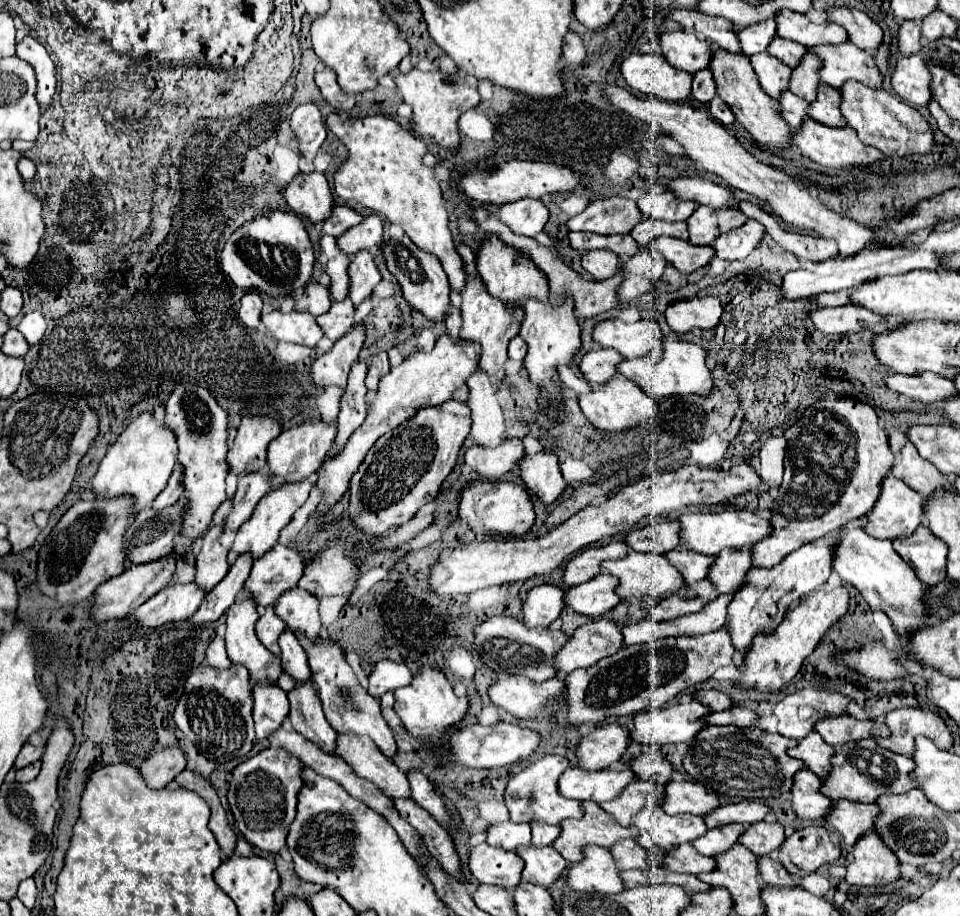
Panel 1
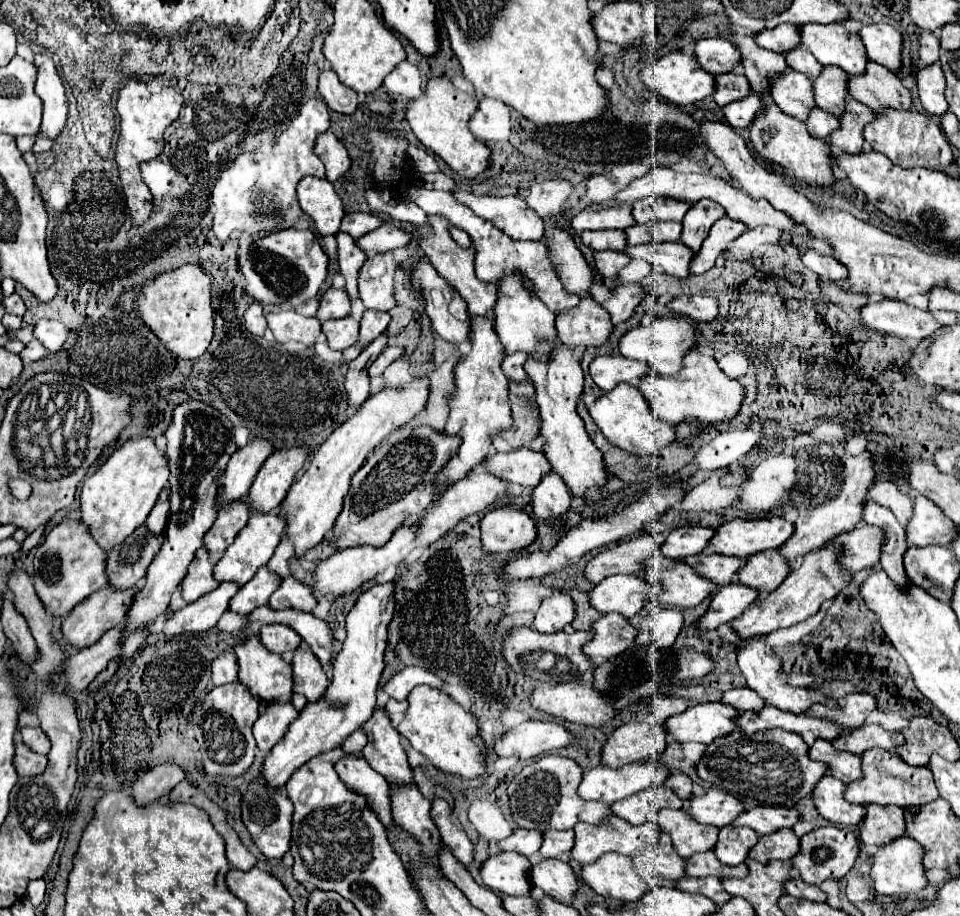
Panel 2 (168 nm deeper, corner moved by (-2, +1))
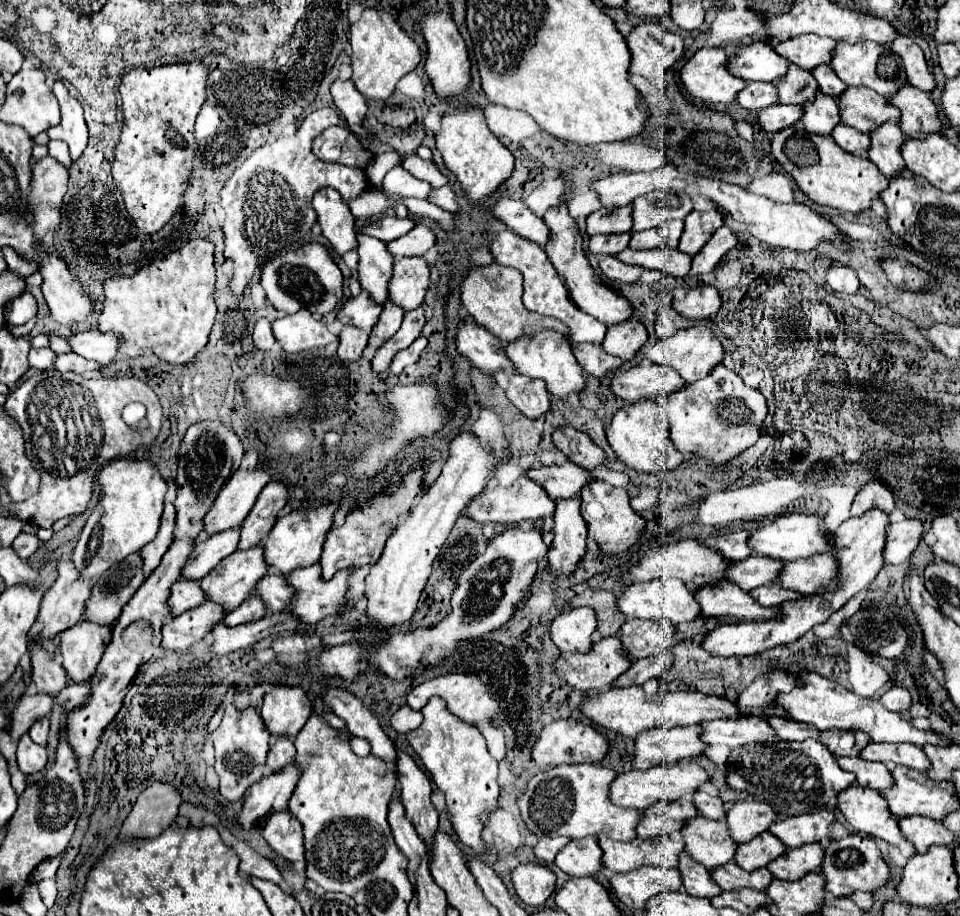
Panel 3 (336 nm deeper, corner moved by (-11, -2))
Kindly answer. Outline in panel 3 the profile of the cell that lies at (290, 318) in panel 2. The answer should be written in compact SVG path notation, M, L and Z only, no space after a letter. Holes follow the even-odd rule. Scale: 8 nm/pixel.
M301 309L293 315L277 319L273 323L273 333L287 353L325 347L337 341L337 337L327 331L325 323L317 321L307 309Z

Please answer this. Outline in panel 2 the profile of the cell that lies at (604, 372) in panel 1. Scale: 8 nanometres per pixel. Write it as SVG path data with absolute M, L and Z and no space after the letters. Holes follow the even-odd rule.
M598 356L590 364L592 380L604 390L610 392L620 382L636 382L650 372L648 364L638 360L628 360L624 356Z

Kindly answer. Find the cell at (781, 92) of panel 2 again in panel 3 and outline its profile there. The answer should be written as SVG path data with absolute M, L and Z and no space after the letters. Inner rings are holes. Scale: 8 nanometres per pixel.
M817 91L815 99L801 103L801 123L807 133L829 135L839 123L839 109L833 97Z

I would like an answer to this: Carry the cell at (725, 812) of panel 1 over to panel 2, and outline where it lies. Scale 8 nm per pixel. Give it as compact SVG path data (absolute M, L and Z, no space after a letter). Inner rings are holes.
M756 806L748 812L740 814L734 824L736 826L748 826L756 830L758 834L774 834L782 828L792 828L800 820L800 812L796 808L784 808L784 806Z

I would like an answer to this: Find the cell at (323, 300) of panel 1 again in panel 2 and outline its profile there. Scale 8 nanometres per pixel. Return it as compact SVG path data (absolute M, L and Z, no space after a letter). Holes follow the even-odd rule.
M330 288L322 298L320 298L320 308L318 308L318 318L326 322L326 316L338 316L346 318L350 316L350 298L346 290L334 290Z

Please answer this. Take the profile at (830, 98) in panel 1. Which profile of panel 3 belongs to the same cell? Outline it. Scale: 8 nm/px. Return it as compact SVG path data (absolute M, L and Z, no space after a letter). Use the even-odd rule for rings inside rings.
M885 121L869 133L871 147L867 149L867 159L875 163L875 167L885 177L895 177L905 171L905 161L901 161L899 145L903 141L903 133L895 121Z

